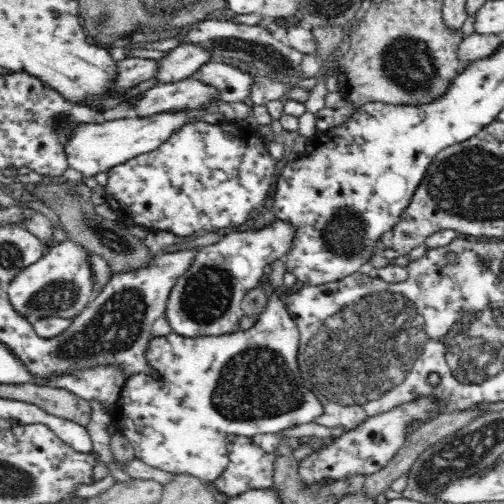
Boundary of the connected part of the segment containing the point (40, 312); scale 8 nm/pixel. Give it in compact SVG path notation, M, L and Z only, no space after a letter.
M72 241L55 243L47 254L26 270L22 270L22 274L18 274L18 278L14 278L14 282L7 286L6 292L10 295L14 309L29 317L31 321L44 317L69 320L76 317L99 293L94 289L96 279L88 254L83 246Z

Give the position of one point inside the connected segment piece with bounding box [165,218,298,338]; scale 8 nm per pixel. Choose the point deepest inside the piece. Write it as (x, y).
(205, 301)

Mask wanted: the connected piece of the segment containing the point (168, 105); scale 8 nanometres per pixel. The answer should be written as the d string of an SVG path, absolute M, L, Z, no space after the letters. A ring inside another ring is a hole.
M190 78L176 83L158 84L146 90L134 100L131 109L134 116L146 118L172 110L206 108L210 100L220 100L216 91Z

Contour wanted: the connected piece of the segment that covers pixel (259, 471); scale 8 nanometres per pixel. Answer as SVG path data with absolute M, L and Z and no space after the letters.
M228 436L226 438L229 464L226 470L213 480L211 488L218 492L218 496L236 498L250 490L270 490L274 486L274 470L278 455L266 452L260 442L253 437Z

